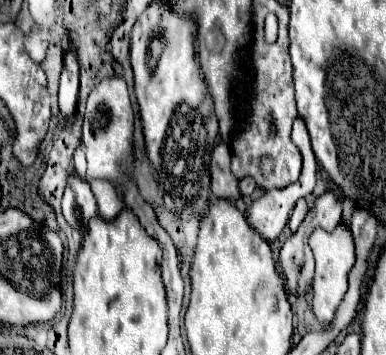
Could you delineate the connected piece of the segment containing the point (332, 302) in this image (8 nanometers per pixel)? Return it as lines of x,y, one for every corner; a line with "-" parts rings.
342,224
334,232
324,232
324,230
314,230
310,236
310,246
316,256
316,276
312,284
312,310
322,326
330,326
336,310
340,308
346,292
348,292
348,276
350,270
354,268
354,240
352,232

